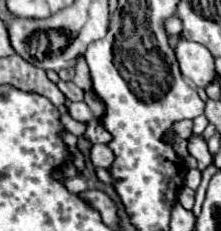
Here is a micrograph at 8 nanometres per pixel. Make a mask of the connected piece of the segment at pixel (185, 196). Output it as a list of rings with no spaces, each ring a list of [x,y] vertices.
[[[184,186],[178,193],[178,202],[187,210],[191,210],[195,202],[195,191]]]

